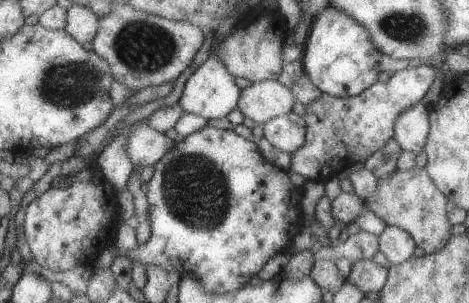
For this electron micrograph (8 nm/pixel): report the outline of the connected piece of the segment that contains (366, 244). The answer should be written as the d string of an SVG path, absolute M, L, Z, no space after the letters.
M359 230L351 234L336 246L327 246L315 250L315 258L323 257L329 261L335 261L339 257L347 257L350 262L364 259L372 259L373 254L379 251L378 236L371 235L365 231Z

